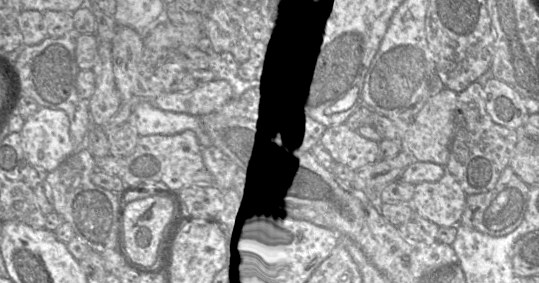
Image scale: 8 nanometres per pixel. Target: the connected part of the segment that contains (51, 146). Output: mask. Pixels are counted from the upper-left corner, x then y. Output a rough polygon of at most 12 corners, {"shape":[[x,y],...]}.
{"shape":[[47,107],[19,132],[31,166],[55,170],[75,152],[66,112]]}

